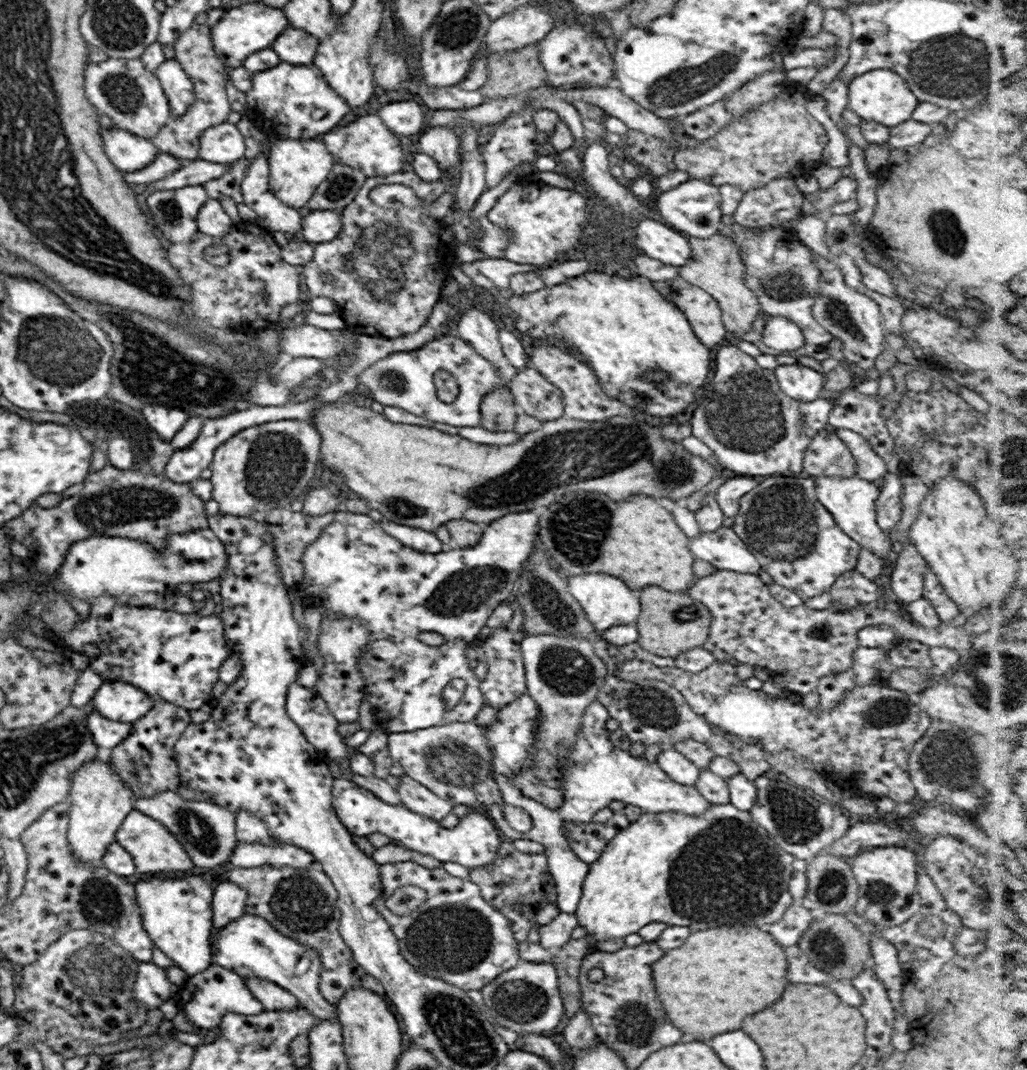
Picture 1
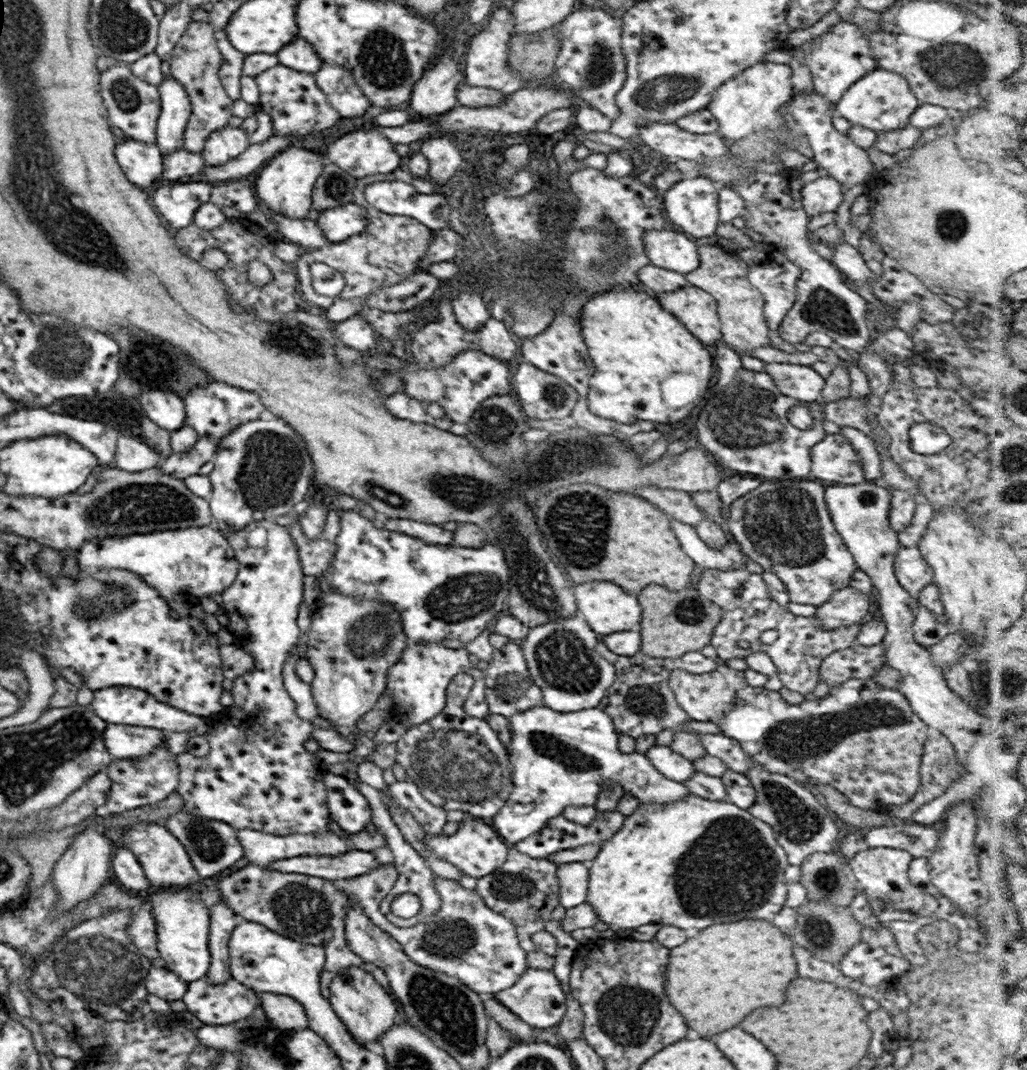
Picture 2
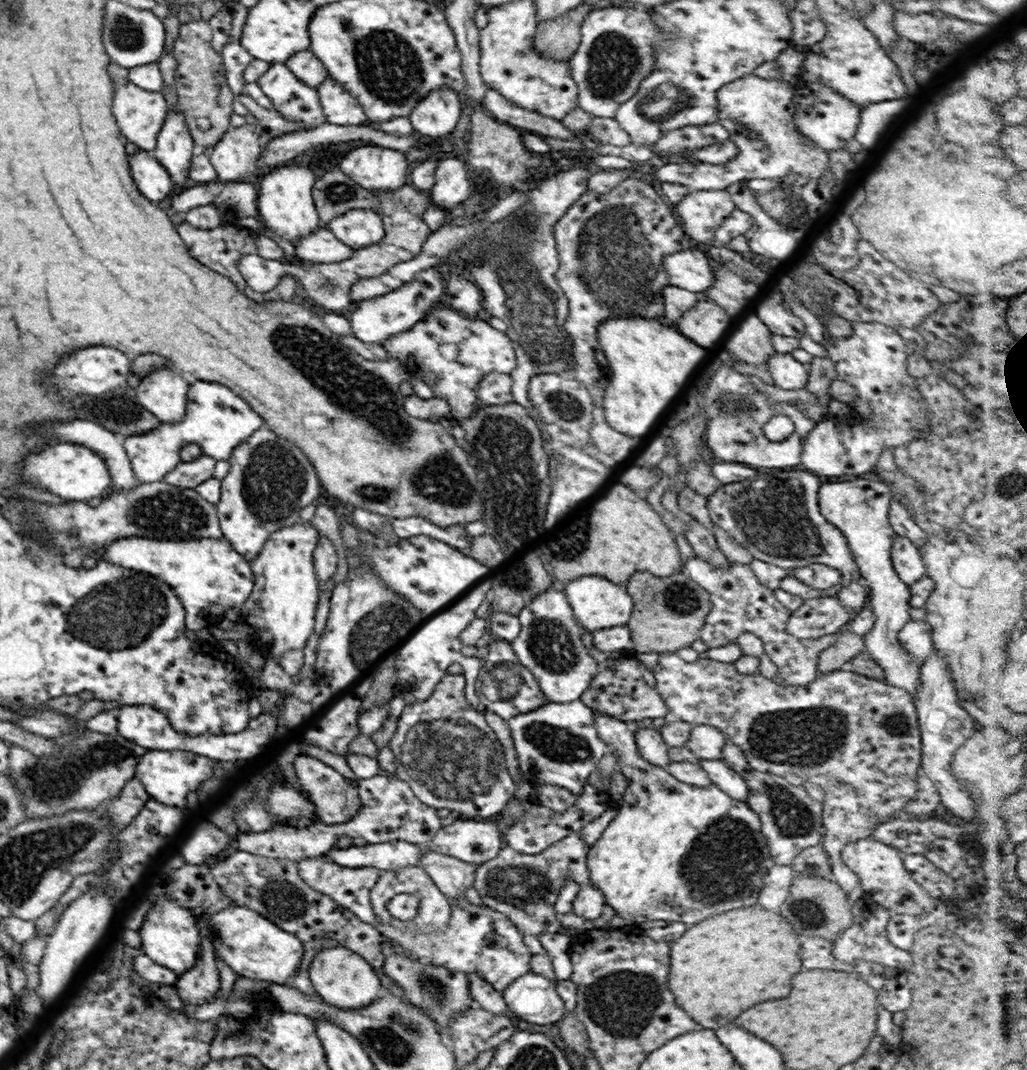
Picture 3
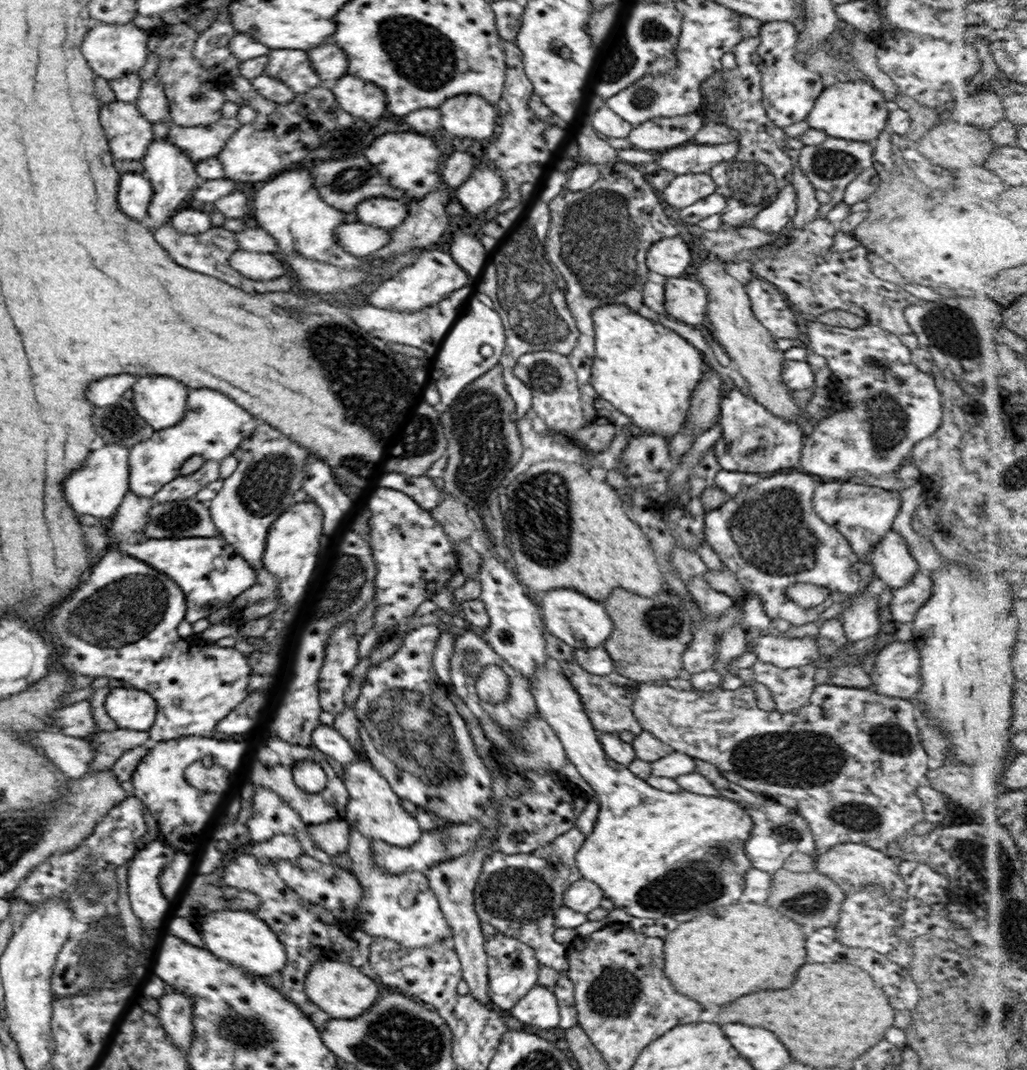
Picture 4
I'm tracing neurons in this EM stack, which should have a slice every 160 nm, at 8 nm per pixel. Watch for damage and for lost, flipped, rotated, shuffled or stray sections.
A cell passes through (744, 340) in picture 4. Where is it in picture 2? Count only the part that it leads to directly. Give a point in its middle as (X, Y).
(720, 272)

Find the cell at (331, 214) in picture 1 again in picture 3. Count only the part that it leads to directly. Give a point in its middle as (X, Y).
(358, 228)

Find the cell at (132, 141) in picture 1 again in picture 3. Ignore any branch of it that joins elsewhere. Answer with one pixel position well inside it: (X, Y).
(154, 183)

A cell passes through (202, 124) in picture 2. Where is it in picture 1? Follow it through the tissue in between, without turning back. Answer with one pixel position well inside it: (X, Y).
(193, 52)

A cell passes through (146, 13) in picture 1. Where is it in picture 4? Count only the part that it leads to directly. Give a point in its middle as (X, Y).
(115, 50)

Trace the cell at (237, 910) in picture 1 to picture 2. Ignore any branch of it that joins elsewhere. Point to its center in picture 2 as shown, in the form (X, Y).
(221, 920)

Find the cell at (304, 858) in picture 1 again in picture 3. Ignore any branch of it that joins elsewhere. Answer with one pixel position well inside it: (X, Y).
(390, 854)

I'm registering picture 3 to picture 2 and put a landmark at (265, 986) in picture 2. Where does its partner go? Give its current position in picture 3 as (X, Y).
(252, 973)

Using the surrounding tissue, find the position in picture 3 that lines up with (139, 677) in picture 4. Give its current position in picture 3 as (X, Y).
(150, 687)

